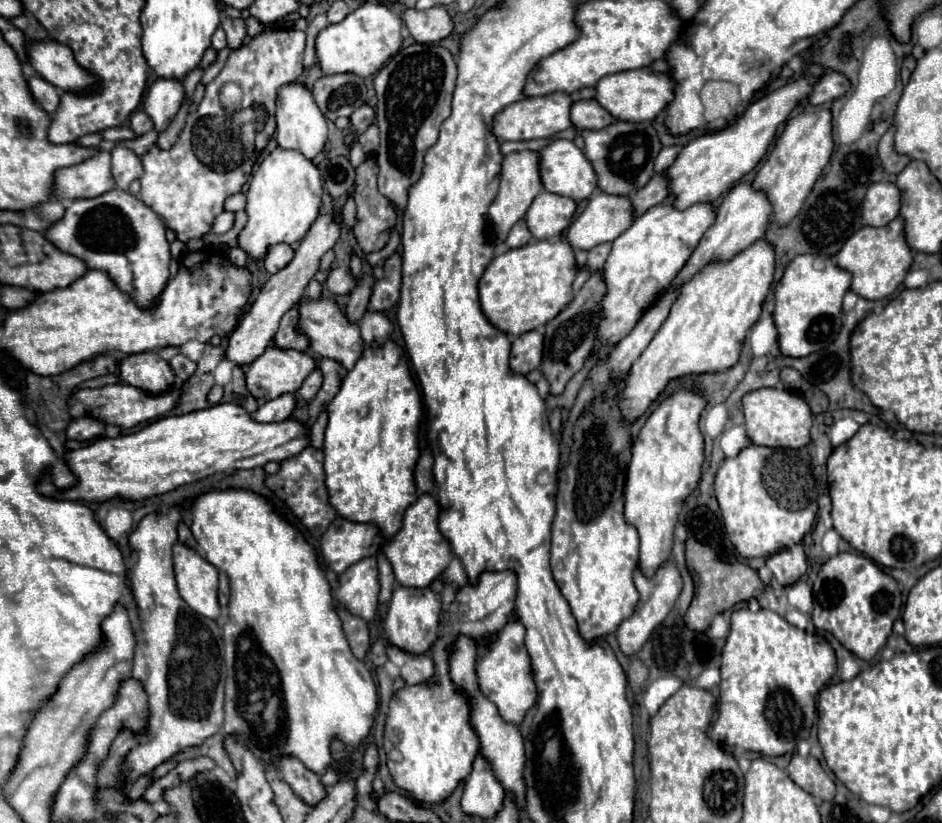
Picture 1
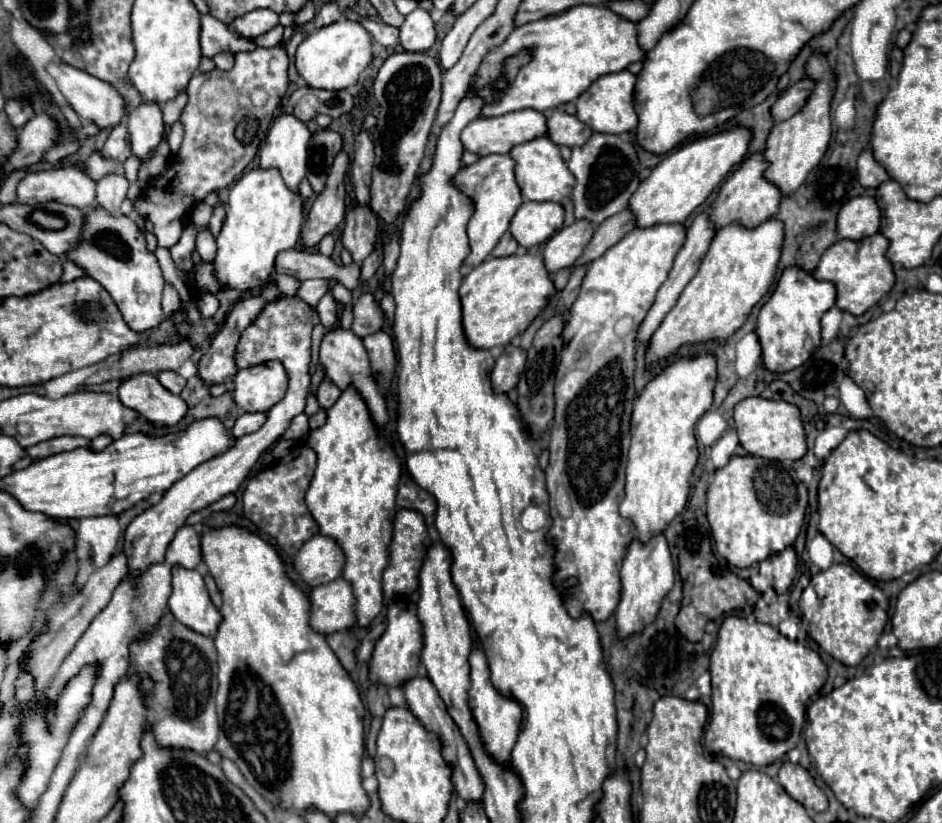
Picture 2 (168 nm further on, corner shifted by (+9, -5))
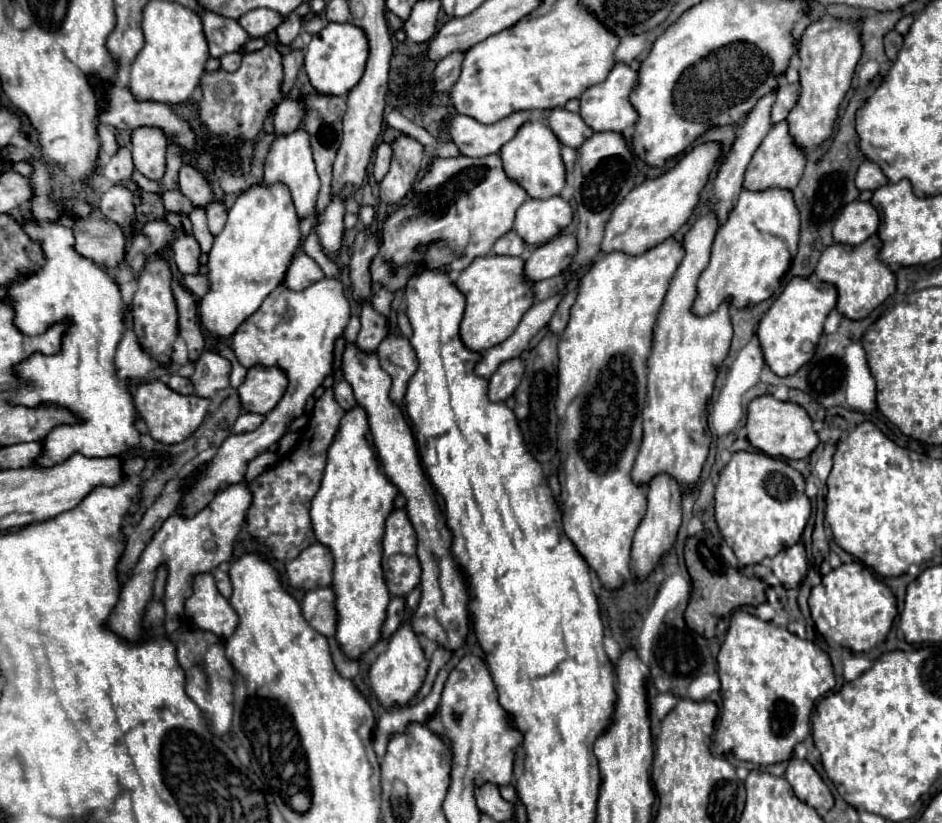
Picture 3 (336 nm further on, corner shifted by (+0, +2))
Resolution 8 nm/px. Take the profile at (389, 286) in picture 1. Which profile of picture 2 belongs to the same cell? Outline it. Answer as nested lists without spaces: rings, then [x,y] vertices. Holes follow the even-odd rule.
[[[364,293],[354,305],[354,323],[352,333],[356,337],[368,337],[370,333],[378,333],[384,323],[384,313],[380,305],[374,301],[372,293]]]

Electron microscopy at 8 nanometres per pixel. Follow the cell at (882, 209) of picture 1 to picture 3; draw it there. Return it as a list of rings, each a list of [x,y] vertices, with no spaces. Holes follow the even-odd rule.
[[[855,200],[847,204],[833,226],[835,242],[857,246],[865,242],[879,228],[879,212],[871,202]]]

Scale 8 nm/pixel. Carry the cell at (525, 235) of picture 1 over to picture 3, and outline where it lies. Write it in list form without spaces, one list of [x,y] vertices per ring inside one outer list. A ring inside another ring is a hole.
[[[507,232],[505,236],[501,236],[495,246],[493,246],[493,252],[495,254],[507,254],[507,256],[521,256],[523,254],[523,248],[525,248],[525,242],[521,236],[517,236],[517,232]]]

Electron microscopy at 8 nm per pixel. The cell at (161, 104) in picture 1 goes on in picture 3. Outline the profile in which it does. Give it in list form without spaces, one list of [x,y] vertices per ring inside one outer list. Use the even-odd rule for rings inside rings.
[[[139,126],[131,132],[131,144],[135,168],[149,180],[161,180],[165,174],[165,132],[155,126]]]

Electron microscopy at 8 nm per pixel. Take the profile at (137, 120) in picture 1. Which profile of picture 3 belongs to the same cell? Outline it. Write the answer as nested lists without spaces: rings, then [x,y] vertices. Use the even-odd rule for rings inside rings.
[[[119,144],[119,150],[109,158],[109,162],[103,168],[103,176],[113,184],[123,184],[131,178],[133,172],[133,158],[131,148]]]

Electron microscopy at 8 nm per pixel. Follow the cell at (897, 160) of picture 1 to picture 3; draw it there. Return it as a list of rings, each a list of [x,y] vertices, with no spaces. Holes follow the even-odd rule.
[[[865,158],[859,166],[859,172],[857,172],[857,178],[855,178],[855,184],[859,186],[859,190],[877,190],[879,186],[885,186],[889,180],[887,176],[883,174],[881,166],[875,164],[873,160]]]

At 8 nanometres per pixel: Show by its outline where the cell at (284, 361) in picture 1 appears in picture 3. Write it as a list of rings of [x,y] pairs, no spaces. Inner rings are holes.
[[[253,366],[239,386],[239,398],[247,412],[267,414],[287,390],[287,374],[277,366]]]

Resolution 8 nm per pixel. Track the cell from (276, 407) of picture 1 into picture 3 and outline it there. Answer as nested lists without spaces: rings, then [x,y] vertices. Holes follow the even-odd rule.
[[[245,412],[245,414],[241,414],[241,416],[237,418],[237,422],[235,422],[233,430],[235,430],[235,432],[251,432],[251,430],[255,430],[263,420],[265,420],[265,416],[263,416],[263,414]]]

